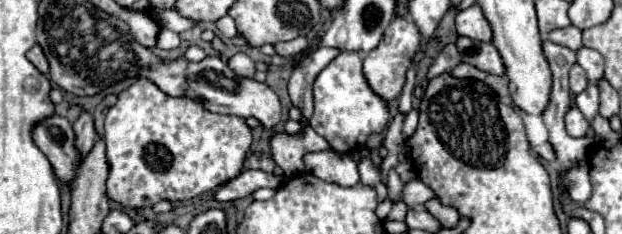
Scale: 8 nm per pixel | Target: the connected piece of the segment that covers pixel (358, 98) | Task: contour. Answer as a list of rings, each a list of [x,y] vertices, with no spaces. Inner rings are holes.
[[[339,53],[315,79],[315,111],[311,127],[327,139],[335,153],[353,153],[361,149],[373,133],[383,133],[389,123],[387,103],[379,99],[361,71],[361,53]]]

